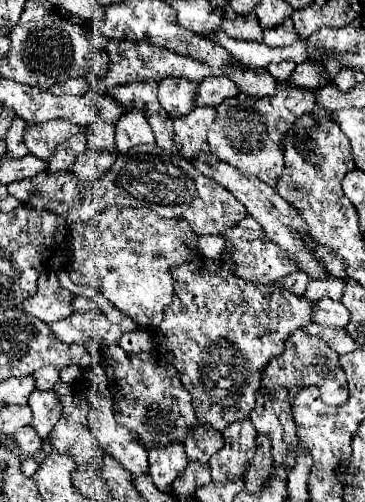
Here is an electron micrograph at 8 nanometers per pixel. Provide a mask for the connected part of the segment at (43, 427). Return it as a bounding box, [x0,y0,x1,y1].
[28,390,62,440]

